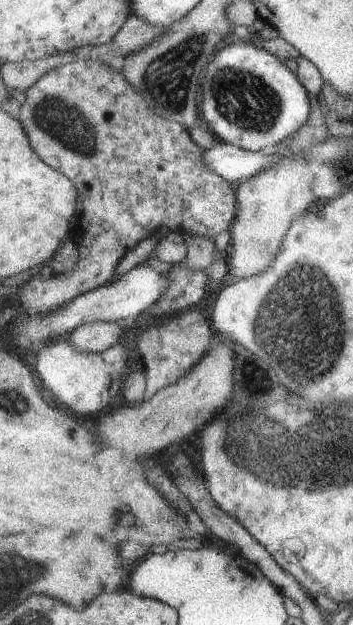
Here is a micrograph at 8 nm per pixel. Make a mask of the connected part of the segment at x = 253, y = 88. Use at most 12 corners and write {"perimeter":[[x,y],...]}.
{"perimeter":[[222,45],[201,113],[219,141],[258,152],[310,119],[276,54]]}

